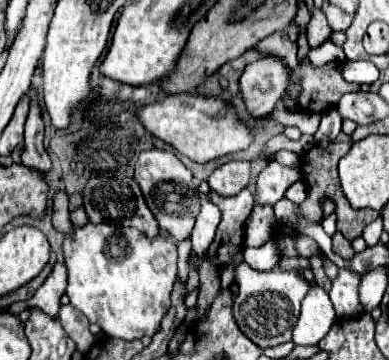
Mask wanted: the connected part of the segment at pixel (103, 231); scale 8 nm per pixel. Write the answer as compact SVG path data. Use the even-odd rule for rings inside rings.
M88 222L74 230L72 238L64 238L64 264L68 266L66 296L70 304L78 308L92 324L98 324L104 334L122 340L136 340L142 336L154 336L160 328L160 320L170 308L170 292L178 276L176 268L176 244L156 236L148 240L136 228L114 228L108 224Z

